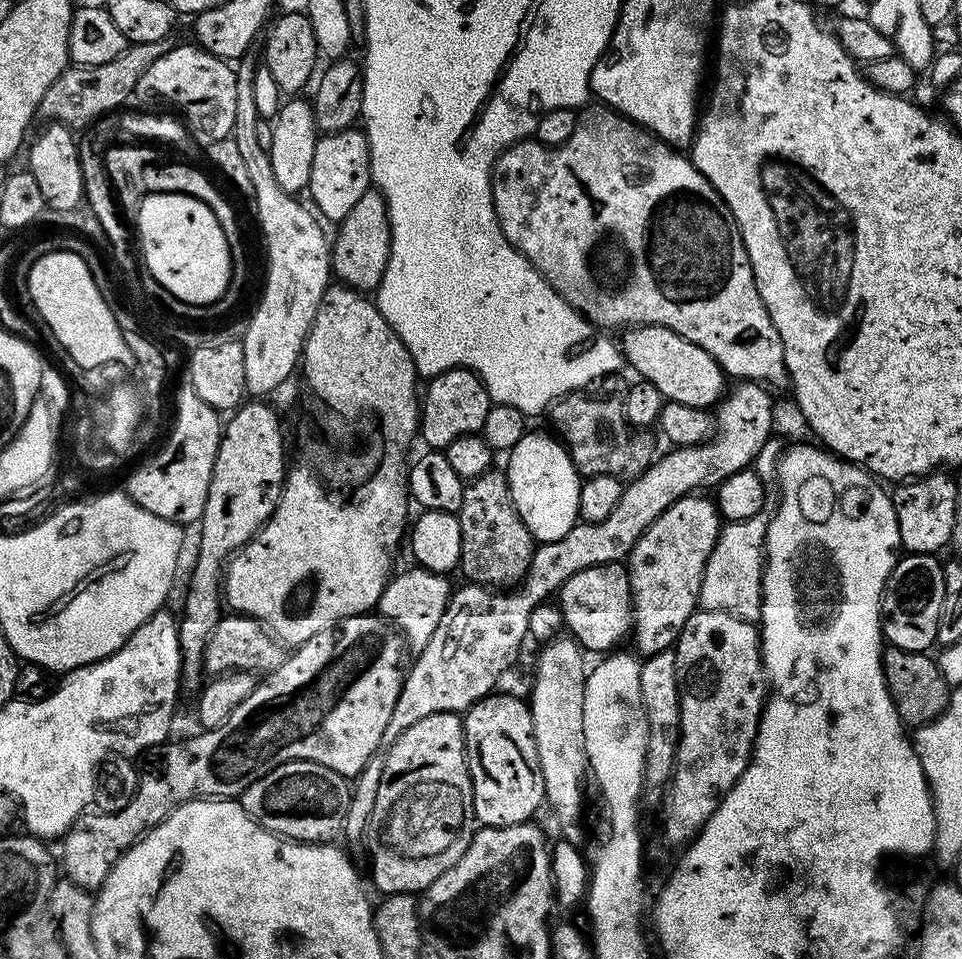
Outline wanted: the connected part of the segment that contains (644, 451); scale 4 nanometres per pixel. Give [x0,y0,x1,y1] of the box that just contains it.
[551,378,653,482]

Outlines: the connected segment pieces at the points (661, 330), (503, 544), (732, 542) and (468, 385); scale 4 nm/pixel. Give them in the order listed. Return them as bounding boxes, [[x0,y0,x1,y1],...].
[[622,324,726,410],[457,470,538,590],[699,515,767,622],[418,367,492,451]]

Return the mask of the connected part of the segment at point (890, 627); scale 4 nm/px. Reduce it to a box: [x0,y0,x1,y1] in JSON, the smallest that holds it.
[881,554,944,653]

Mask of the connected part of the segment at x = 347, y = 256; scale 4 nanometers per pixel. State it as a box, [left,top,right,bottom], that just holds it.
[331,190,392,293]

